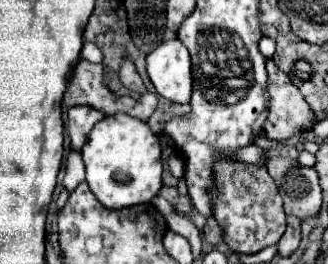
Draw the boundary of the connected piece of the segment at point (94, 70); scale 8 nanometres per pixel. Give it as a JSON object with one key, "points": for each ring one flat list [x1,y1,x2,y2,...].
{"points":[[80,61,72,73,70,85,64,93,64,101,66,107,74,107,74,105,88,105,94,107,98,111,102,111,104,115,114,115,114,113,126,113,132,115,140,121,148,121,148,117,154,113,156,109,156,95,154,93,144,93,140,99,132,99,132,97,116,97,106,85,104,85,104,67,90,63,90,61]]}

